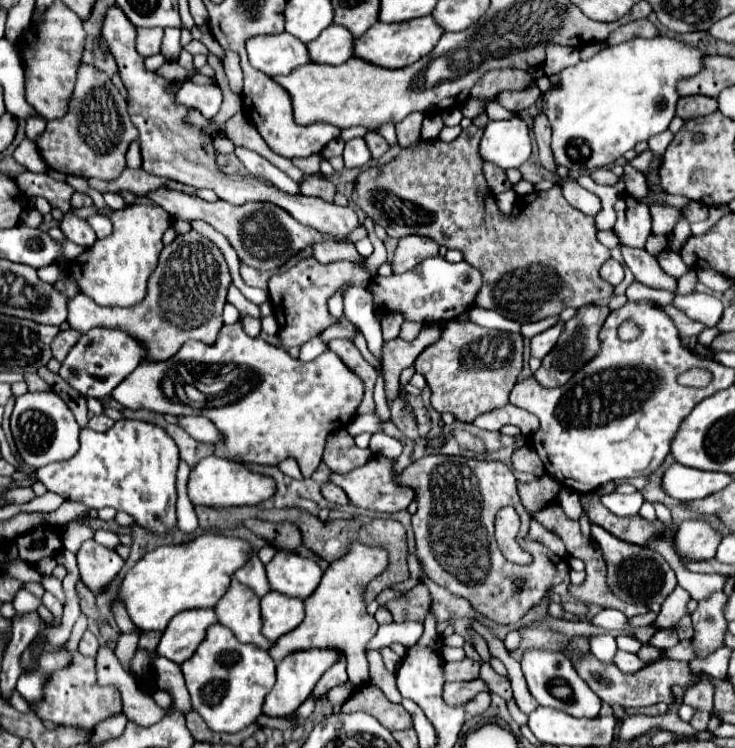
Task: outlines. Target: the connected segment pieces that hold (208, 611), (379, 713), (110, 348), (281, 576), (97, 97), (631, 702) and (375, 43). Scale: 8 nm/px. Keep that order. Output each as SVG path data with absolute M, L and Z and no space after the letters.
M200 608L198 612L182 612L182 616L174 616L174 620L170 620L170 628L162 632L158 654L180 666L194 654L206 636L206 628L214 622L216 614L212 608Z
M366 682L354 690L354 694L344 702L342 712L346 712L346 714L366 712L366 714L374 716L390 732L412 728L412 718L404 710L404 706L390 702L384 696L384 692L370 682Z
M92 328L90 332L82 334L78 344L70 350L58 374L80 394L102 400L110 396L110 392L142 362L144 354L146 352L142 344L138 344L126 332L108 330L108 328Z
M278 550L272 562L266 564L266 576L274 592L306 600L318 588L322 570L310 558Z
M80 62L78 80L66 116L50 120L46 130L36 138L36 146L44 162L66 176L84 178L116 178L126 166L126 148L132 140L138 140L138 128L134 128L128 104L112 84L106 72Z
M592 654L586 656L584 660L578 660L574 664L576 672L580 678L598 694L598 698L606 704L618 704L622 708L636 708L636 706L650 706L658 702L672 704L672 686L692 686L698 682L698 678L692 678L688 670L688 662L674 662L674 660L656 660L654 664L634 672L634 674L624 674L618 670L614 664L604 664Z
M424 16L420 20L408 20L406 24L376 22L366 34L362 34L360 38L354 40L354 56L362 58L370 64L376 64L380 68L398 70L398 68L406 68L408 64L414 64L416 60L430 54L432 48L436 46L436 42L440 40L440 36L442 36L442 28L430 16Z

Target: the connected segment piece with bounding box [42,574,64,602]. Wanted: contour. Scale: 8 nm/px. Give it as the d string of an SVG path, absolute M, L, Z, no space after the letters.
M48 574L48 576L42 576L42 586L44 586L48 592L52 592L56 598L60 598L60 600L64 602L62 582L60 582L56 576L52 576L52 574Z

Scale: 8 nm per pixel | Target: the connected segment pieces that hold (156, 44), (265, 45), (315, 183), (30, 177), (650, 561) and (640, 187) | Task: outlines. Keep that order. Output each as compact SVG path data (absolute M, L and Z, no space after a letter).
M138 28L136 48L140 56L152 56L160 52L160 40L164 30L162 28Z
M286 32L278 36L254 36L246 42L246 50L250 64L268 76L288 74L308 62L306 44Z
M316 174L306 176L306 180L300 184L300 192L308 196L318 196L328 202L333 202L336 196L336 186L330 180L322 179Z
M34 172L20 174L18 186L24 194L46 198L52 206L58 206L62 212L70 210L70 198L72 194L76 194L76 190L70 184L54 180L48 174L34 174Z
M590 524L590 528L592 528L592 538L600 544L600 550L606 560L608 588L614 590L614 594L618 598L622 598L624 602L630 602L630 604L652 604L652 602L662 604L666 600L666 596L676 588L676 584L678 584L676 574L662 556L658 556L650 548L624 542L624 540L612 536L610 532L606 532L604 528L600 528L598 524Z
M630 164L624 166L624 174L626 174L626 192L640 198L640 196L646 196L650 192L648 184L646 184L646 178L640 170L632 168Z

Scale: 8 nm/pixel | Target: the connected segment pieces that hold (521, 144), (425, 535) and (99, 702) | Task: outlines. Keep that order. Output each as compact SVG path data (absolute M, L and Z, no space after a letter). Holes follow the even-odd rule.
M518 116L488 122L478 154L484 162L492 162L502 170L520 168L530 156L530 132L526 122Z
M430 454L412 462L406 470L396 472L394 482L412 486L416 492L418 512L412 516L412 528L416 530L416 556L426 578L454 596L466 598L476 612L492 622L518 624L550 588L570 574L564 558L536 542L524 542L522 536L526 534L530 516L520 502L518 480L502 462ZM504 506L512 506L522 520L518 542L532 554L532 562L526 566L508 562L496 546L494 518Z
M74 654L74 664L66 670L54 672L46 686L44 686L44 700L38 706L32 706L32 710L44 718L52 720L54 724L62 726L80 726L86 730L92 730L100 720L108 718L110 714L116 714L122 710L120 694L114 686L98 686L96 684L96 668L94 658L86 658L82 654Z

